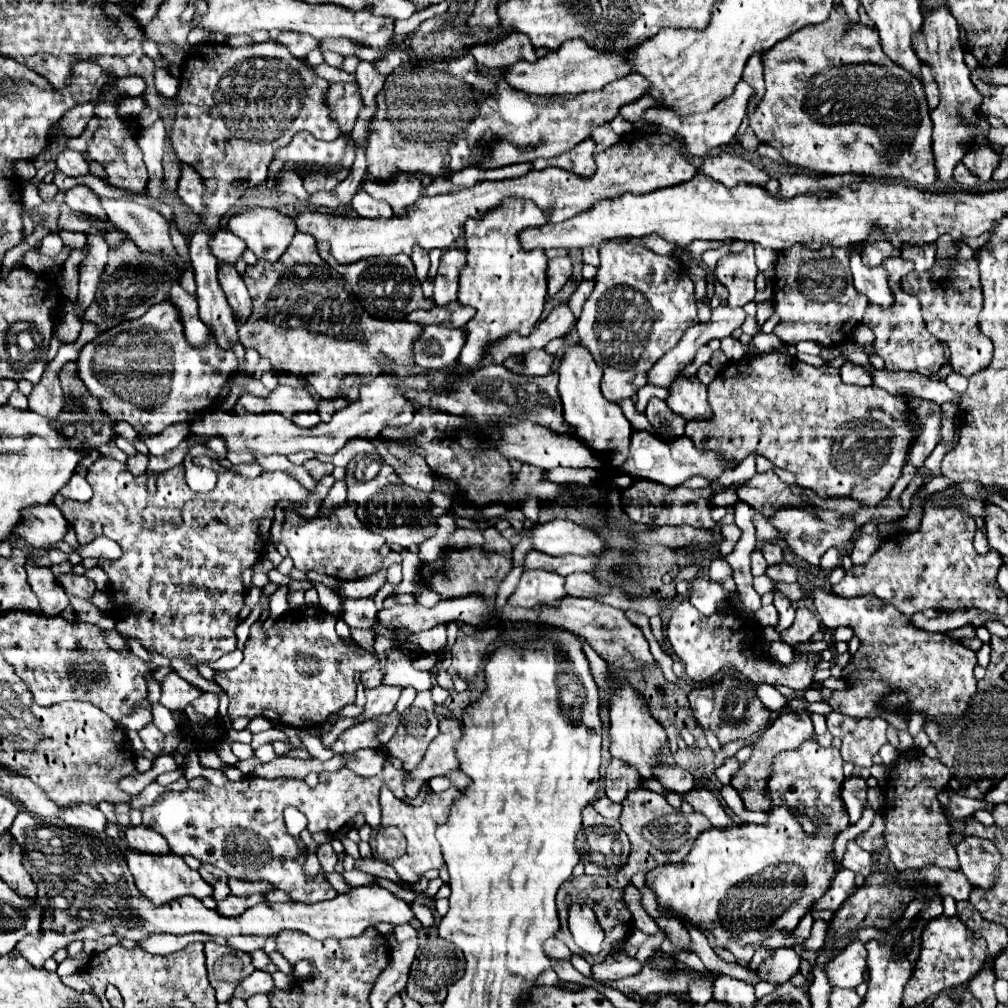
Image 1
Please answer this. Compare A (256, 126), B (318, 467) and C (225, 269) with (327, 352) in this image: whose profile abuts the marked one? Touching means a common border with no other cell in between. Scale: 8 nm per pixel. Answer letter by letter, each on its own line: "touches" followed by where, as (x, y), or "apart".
A: touches (237, 332)
B: apart
C: touches (247, 319)

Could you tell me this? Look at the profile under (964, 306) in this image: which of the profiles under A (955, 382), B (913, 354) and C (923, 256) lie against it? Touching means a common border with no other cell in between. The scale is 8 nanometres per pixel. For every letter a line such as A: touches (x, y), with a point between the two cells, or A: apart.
A: touches (959, 373)
B: touches (925, 324)
C: touches (922, 271)

